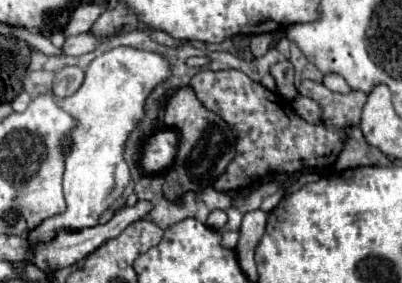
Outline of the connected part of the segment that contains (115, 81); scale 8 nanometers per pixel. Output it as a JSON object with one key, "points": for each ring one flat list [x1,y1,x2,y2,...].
{"points":[[134,47,110,49,88,65,82,87,74,95,58,101,66,113,80,121,70,139,64,141,64,145,70,147,64,171,64,197,68,207,62,215,50,217,30,231,30,241,48,241,60,229,84,229,98,225,98,217,124,193,130,183,130,167,124,161,124,147,146,115,146,99,170,77,172,63,162,53]]}

